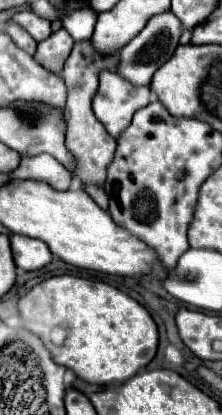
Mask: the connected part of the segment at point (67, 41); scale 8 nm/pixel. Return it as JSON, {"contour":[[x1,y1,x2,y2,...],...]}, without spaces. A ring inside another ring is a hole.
{"contour":[[60,29,60,31,52,33,48,39,44,39,44,41,38,43,34,59,42,67,50,69,50,73,60,73,62,71,62,63,70,55,72,45,74,45,74,39,70,37,70,33,66,29]]}

